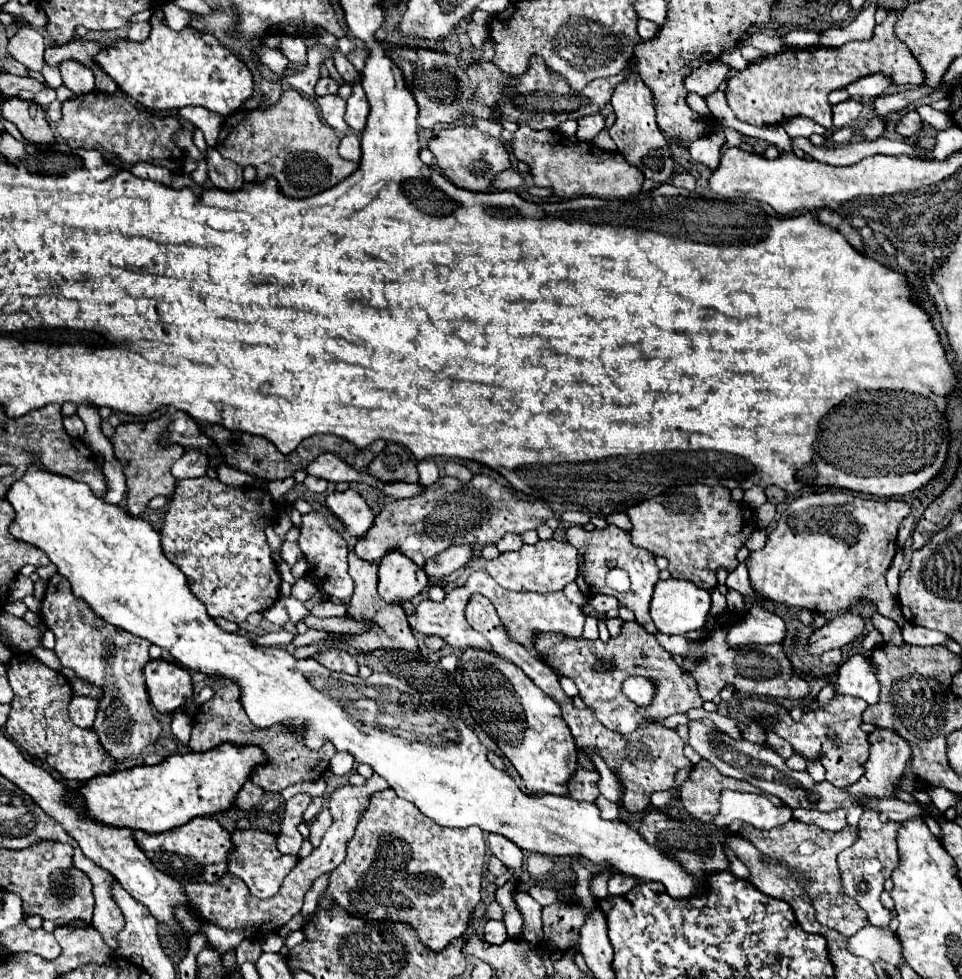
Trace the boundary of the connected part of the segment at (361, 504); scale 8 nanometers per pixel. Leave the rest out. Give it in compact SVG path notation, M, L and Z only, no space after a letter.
M347 489L343 493L339 491L329 493L327 507L345 523L347 531L357 539L363 537L365 531L373 525L373 517L375 517L373 511L355 489Z

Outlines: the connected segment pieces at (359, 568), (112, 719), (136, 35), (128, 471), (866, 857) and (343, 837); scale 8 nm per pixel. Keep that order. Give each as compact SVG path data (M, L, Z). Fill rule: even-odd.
M355 551L349 553L349 575L355 581L355 593L349 601L351 605L351 613L347 613L347 619L355 619L355 621L371 621L371 629L363 631L361 635L345 635L341 633L341 637L337 641L347 643L353 649L361 649L361 651L375 651L375 649L405 649L405 651L415 651L417 653L417 641L413 637L413 631L409 629L407 623L407 615L401 609L401 605L391 605L387 601L383 601L377 593L377 565L373 561L363 561L355 555Z
M59 573L47 581L47 593L41 605L41 619L57 639L53 651L57 653L61 665L73 669L77 677L103 689L93 731L99 735L105 751L111 753L111 747L115 745L149 745L157 741L161 723L153 717L149 707L143 677L143 667L151 661L151 643L123 629L115 629L115 625L109 625L101 617L95 617L95 611L71 593L69 581Z
M145 21L145 23L133 23L129 27L129 39L131 41L145 41L149 37L149 31L151 31L151 25Z
M161 415L151 421L131 421L121 423L111 443L115 447L115 455L123 465L123 473L127 477L127 511L131 515L141 515L147 509L147 501L151 501L155 495L171 497L175 489L175 477L171 477L171 465L185 453L181 445L161 445L159 439L165 435L169 425L169 415Z
M869 809L867 813L863 813L857 827L859 827L857 841L837 857L839 871L841 871L841 885L843 885L843 891L847 895L851 895L859 903L861 909L865 909L867 919L869 919L871 925L889 927L891 913L889 913L889 909L885 909L881 905L879 895L883 891L885 879L891 877L893 869L899 865L899 853L897 853L899 823L883 821L879 817L879 813L871 813L871 809Z
M373 775L371 779L367 779L367 783L361 787L353 787L353 785L337 787L329 797L329 809L333 815L333 825L323 835L321 845L315 847L311 855L299 859L299 863L293 867L293 871L285 877L285 881L283 881L283 885L275 897L257 899L255 895L251 895L247 885L237 875L225 873L217 883L187 883L187 885L183 885L183 889L187 891L187 897L189 897L189 903L187 903L189 909L197 911L201 921L213 923L221 929L227 929L227 931L243 929L245 939L255 939L255 931L261 937L265 937L267 933L281 929L293 915L297 915L301 911L303 895L311 889L315 879L325 875L325 873L331 873L333 869L337 869L341 865L341 861L345 859L347 841L355 833L355 823L359 821L361 813L367 809L371 793L375 793L379 789L387 789L387 787L389 785L379 775Z

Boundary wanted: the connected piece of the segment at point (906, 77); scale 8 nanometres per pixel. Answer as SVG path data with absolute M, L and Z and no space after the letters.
M895 9L889 11L887 19L879 23L869 41L845 43L837 49L809 47L809 49L783 49L781 53L769 55L761 61L749 65L749 69L739 71L727 81L727 103L739 121L749 125L777 125L791 117L809 117L825 129L833 127L831 105L827 101L829 93L847 87L865 75L883 71L897 85L923 85L925 73L919 69L913 53L895 37Z

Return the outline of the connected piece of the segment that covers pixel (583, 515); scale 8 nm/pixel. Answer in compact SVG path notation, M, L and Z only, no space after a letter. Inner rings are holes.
M581 510L569 511L563 513L563 519L569 521L571 525L584 526L589 523L589 514Z

